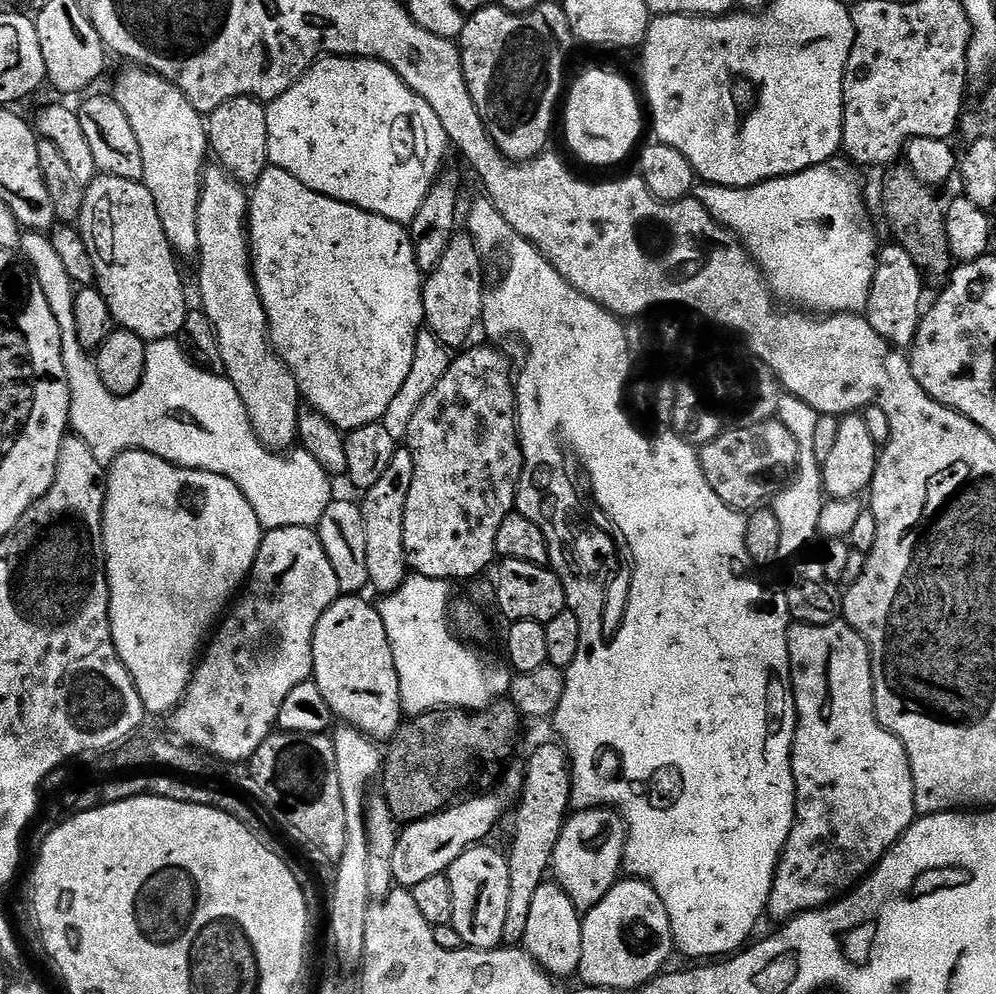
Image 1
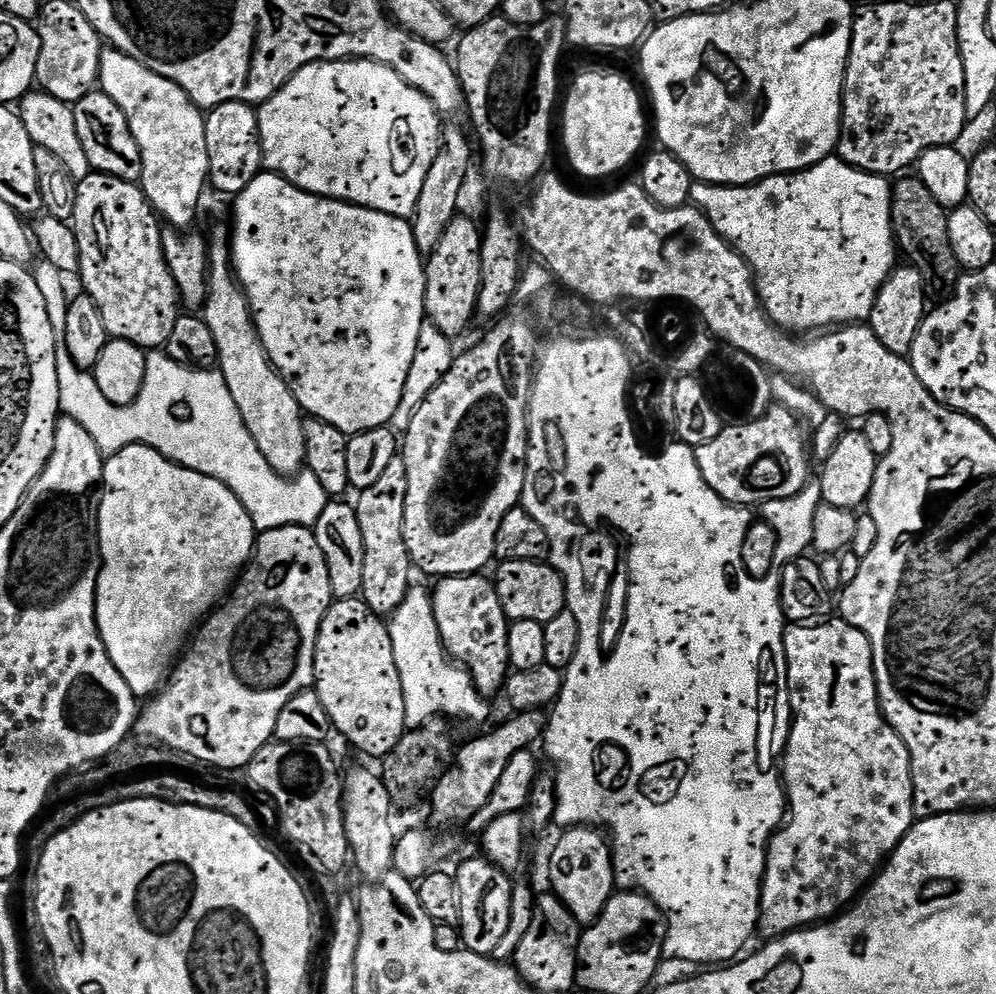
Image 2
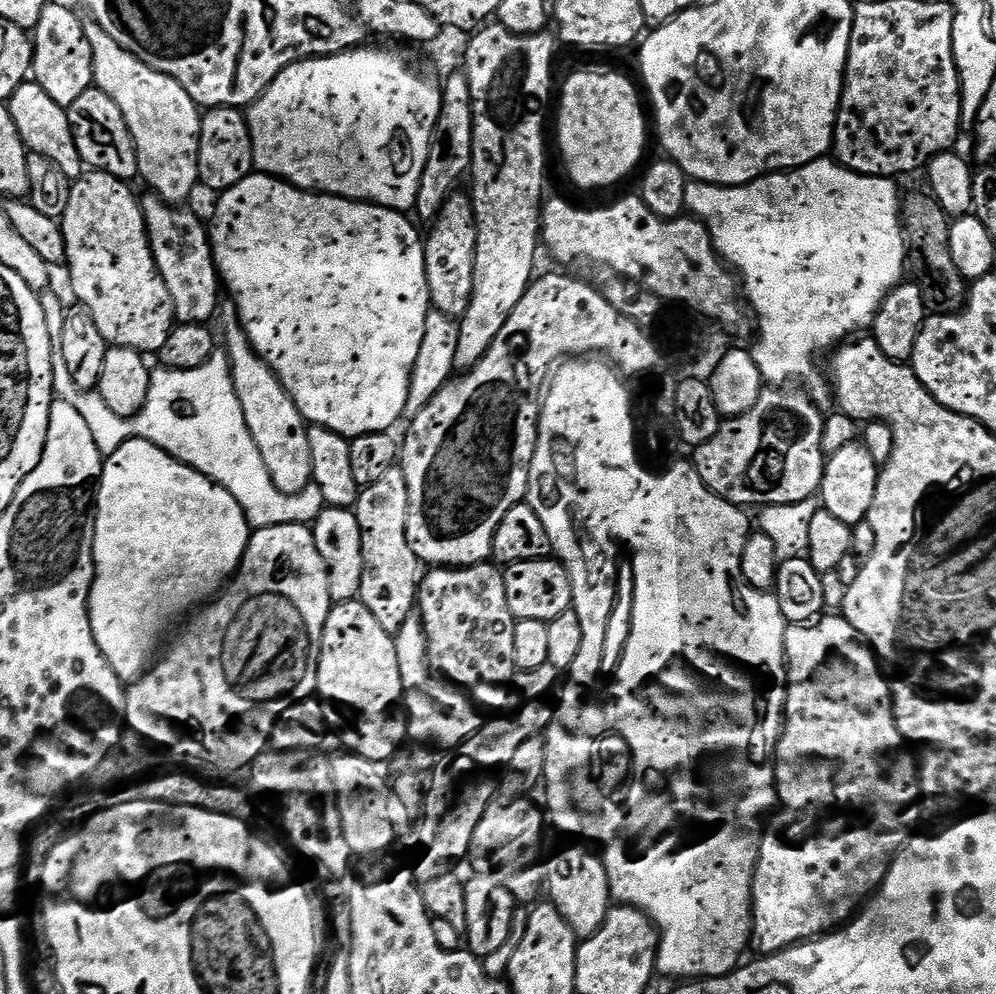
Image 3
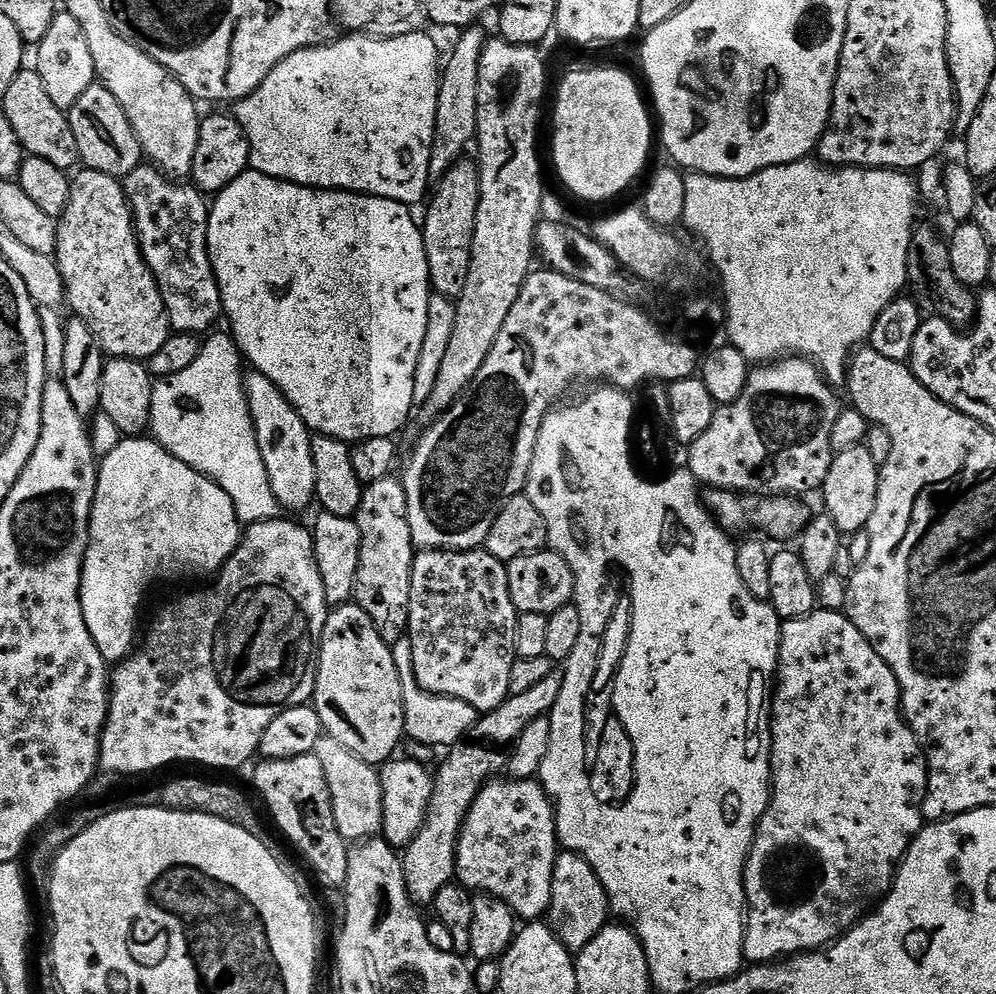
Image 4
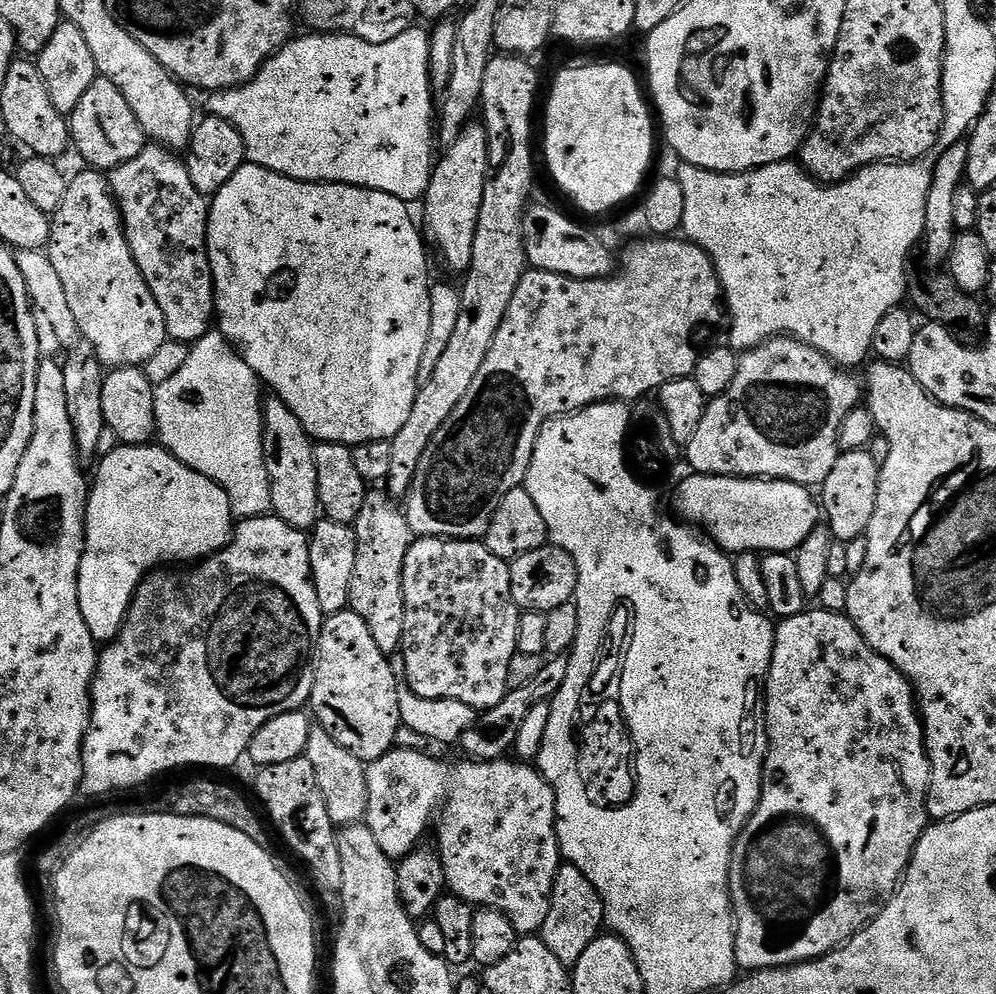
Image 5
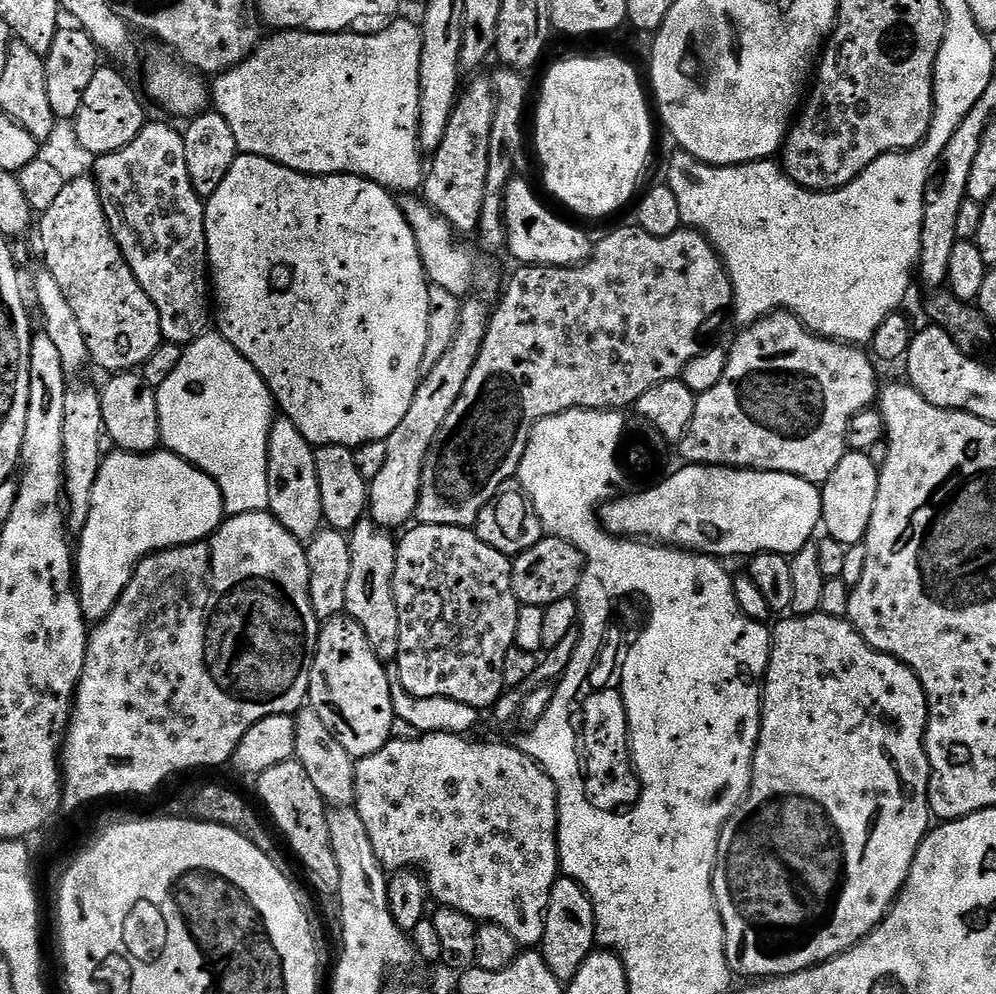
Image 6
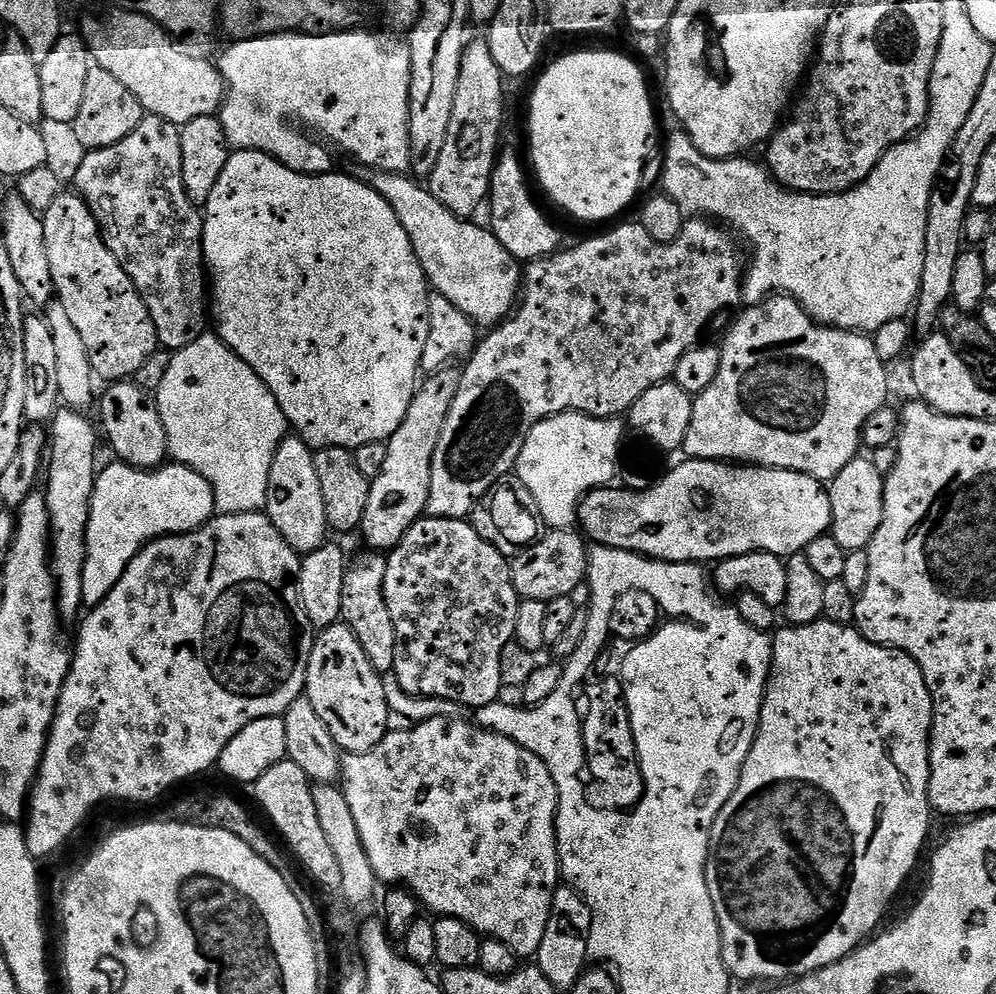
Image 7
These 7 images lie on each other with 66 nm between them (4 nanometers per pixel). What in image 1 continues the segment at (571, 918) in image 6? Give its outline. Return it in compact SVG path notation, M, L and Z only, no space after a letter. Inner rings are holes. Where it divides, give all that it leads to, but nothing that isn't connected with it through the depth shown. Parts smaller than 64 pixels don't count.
M582 808L565 819L558 834L558 846L554 846L550 876L570 894L570 902L574 902L576 908L587 910L598 906L621 879L625 839L624 821L620 813L611 808Z

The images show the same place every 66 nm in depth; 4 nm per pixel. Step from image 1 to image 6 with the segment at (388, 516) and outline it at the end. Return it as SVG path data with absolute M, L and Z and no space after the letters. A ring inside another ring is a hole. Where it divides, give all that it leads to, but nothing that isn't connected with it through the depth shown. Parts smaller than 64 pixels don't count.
M365 518L354 526L348 536L352 551L350 582L346 582L344 612L366 630L370 648L384 665L395 661L398 654L398 606L394 603L394 562L397 537L387 528L381 528L375 520Z

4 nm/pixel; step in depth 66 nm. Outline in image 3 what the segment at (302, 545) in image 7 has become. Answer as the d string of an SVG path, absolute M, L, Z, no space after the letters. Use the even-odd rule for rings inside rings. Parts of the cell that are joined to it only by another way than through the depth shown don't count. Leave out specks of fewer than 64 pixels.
M225 303L222 316L223 312L224 340L228 343L226 351L232 367L234 390L242 406L242 418L246 418L246 426L250 430L250 438L254 438L254 446L258 446L258 454L262 454L262 462L266 462L266 470L270 470L270 478L279 492L298 494L309 491L312 484L309 425L298 406L294 406L290 394L286 394L282 382L254 350L237 319L236 305Z

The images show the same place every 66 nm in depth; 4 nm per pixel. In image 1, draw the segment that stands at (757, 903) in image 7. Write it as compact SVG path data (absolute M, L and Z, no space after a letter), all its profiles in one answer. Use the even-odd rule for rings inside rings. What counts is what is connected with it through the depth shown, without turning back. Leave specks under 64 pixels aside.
M796 622L788 629L788 657L792 663L792 694L796 698L796 737L792 743L792 773L796 783L796 821L790 830L790 838L786 842L784 851L780 853L774 886L768 899L767 915L780 920L779 922L793 920L794 917L801 916L804 912L812 912L815 908L826 908L837 898L851 892L880 863L881 858L904 837L904 831L918 818L914 806L914 782L910 774L910 762L906 750L902 742L898 742L894 734L885 730L876 717L872 659L864 639L844 622L834 624Z

